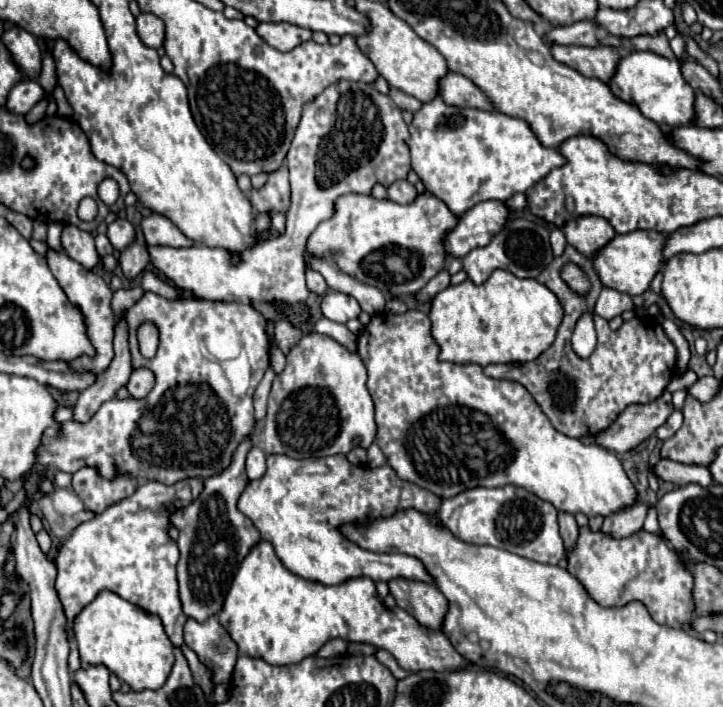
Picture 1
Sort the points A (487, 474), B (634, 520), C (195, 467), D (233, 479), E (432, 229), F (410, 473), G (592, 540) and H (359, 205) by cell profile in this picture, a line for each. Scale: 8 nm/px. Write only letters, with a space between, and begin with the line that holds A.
A F
B
C
D
E H
G

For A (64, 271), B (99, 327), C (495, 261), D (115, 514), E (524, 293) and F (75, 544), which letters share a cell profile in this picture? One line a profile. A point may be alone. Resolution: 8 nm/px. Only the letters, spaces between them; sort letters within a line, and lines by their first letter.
A B
C
D F
E

